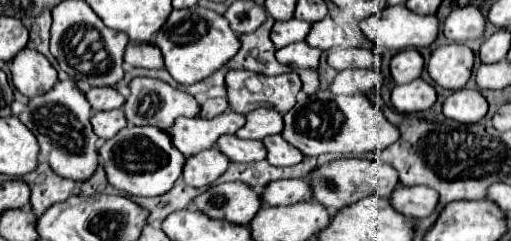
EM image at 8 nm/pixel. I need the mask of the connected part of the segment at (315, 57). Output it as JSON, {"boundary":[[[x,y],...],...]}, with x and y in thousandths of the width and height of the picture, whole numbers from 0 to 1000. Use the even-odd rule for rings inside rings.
{"boundary":[[[579,174],[571,191],[556,191],[540,216],[540,241],[552,266],[564,266],[571,282],[622,282],[626,207],[603,191],[599,174]]]}

